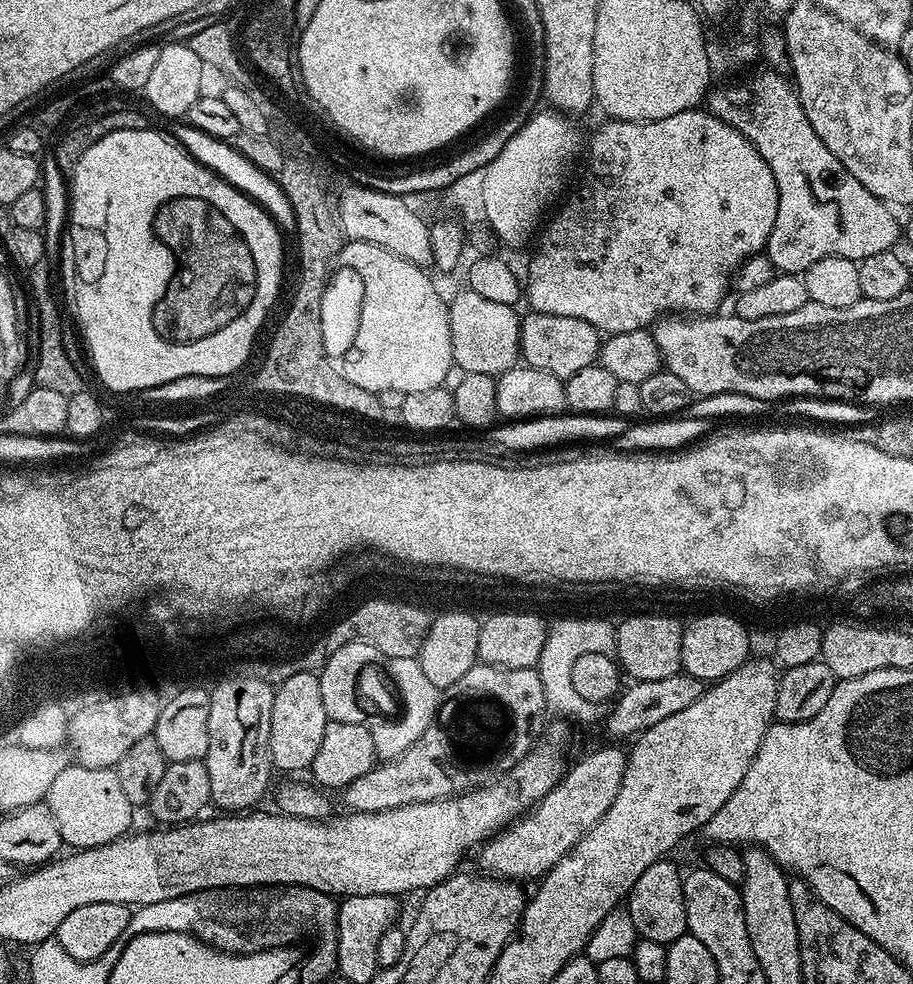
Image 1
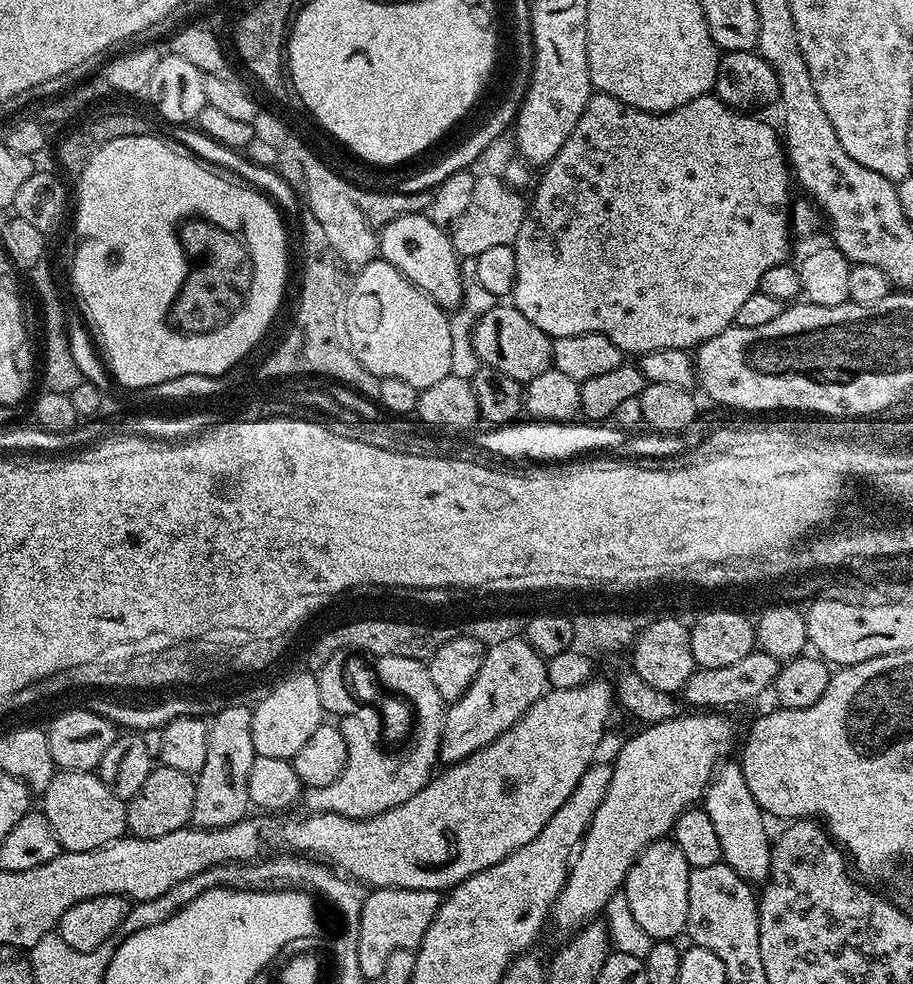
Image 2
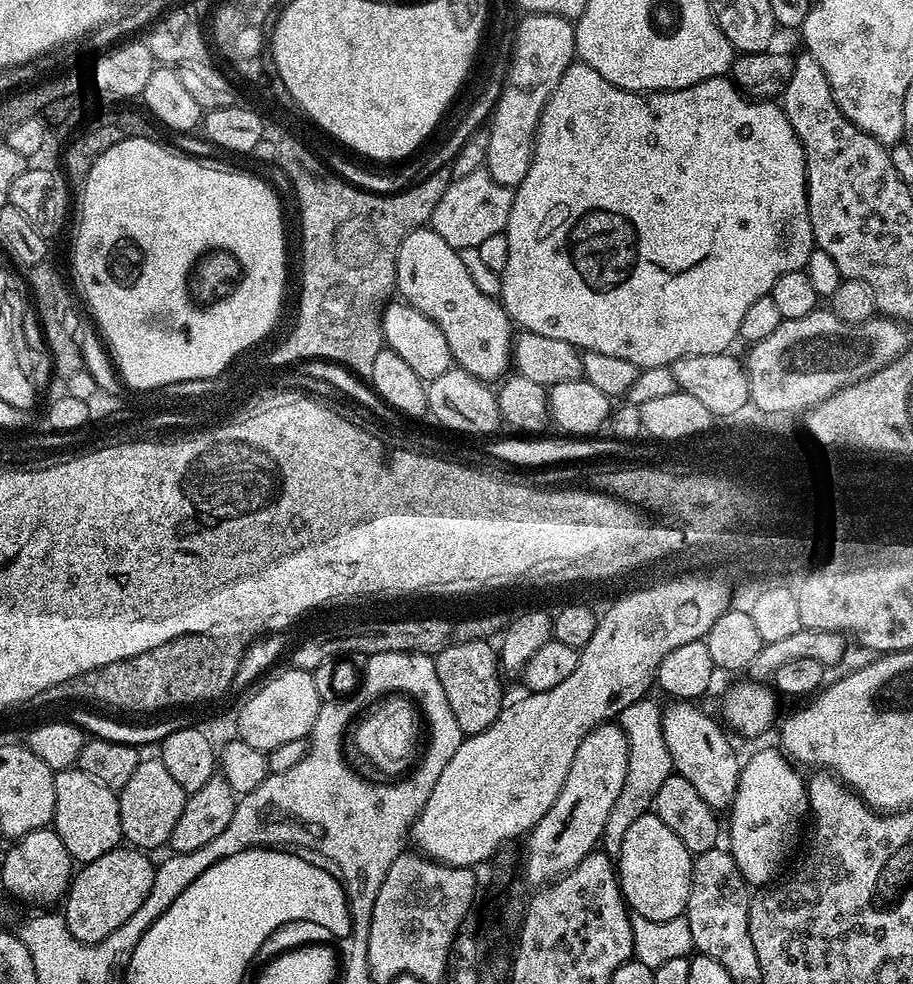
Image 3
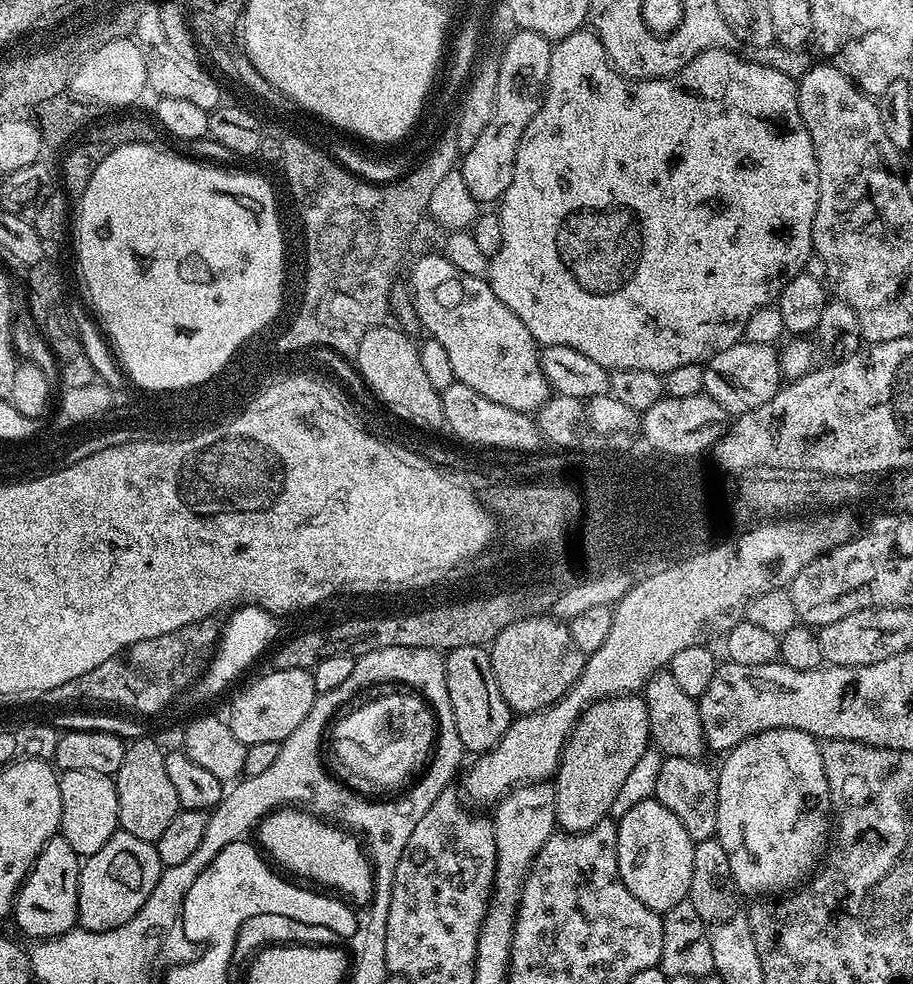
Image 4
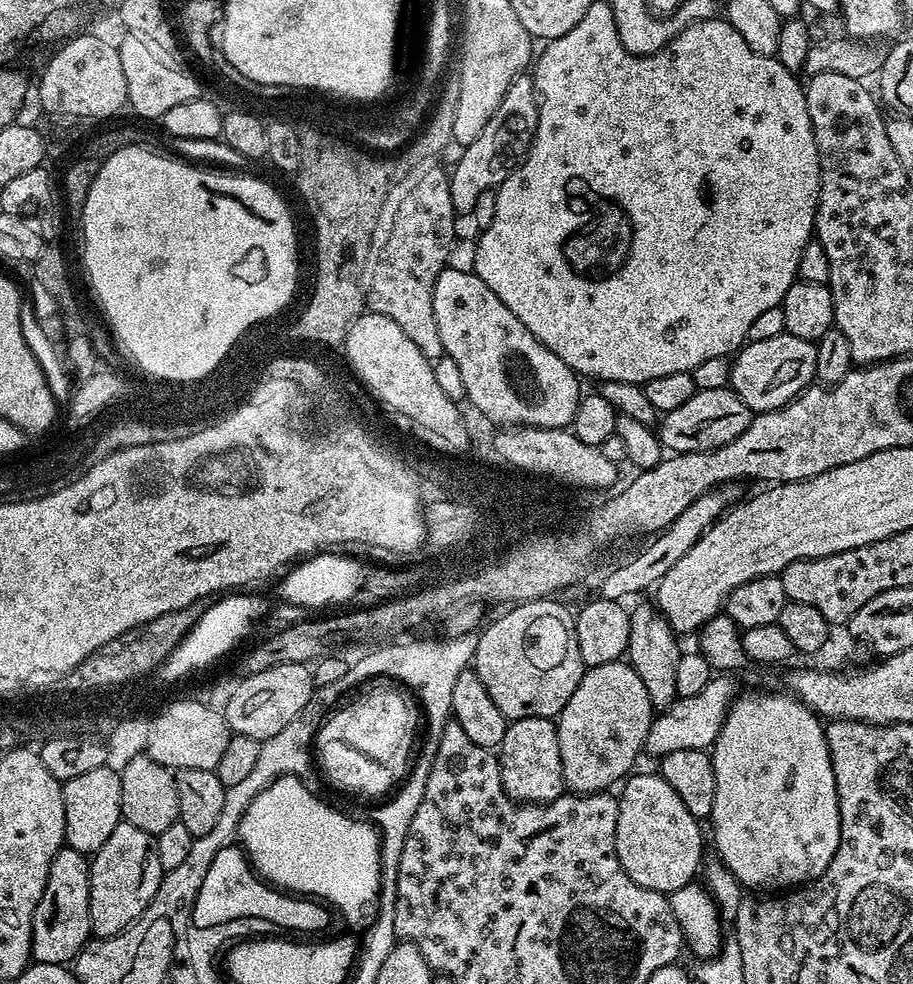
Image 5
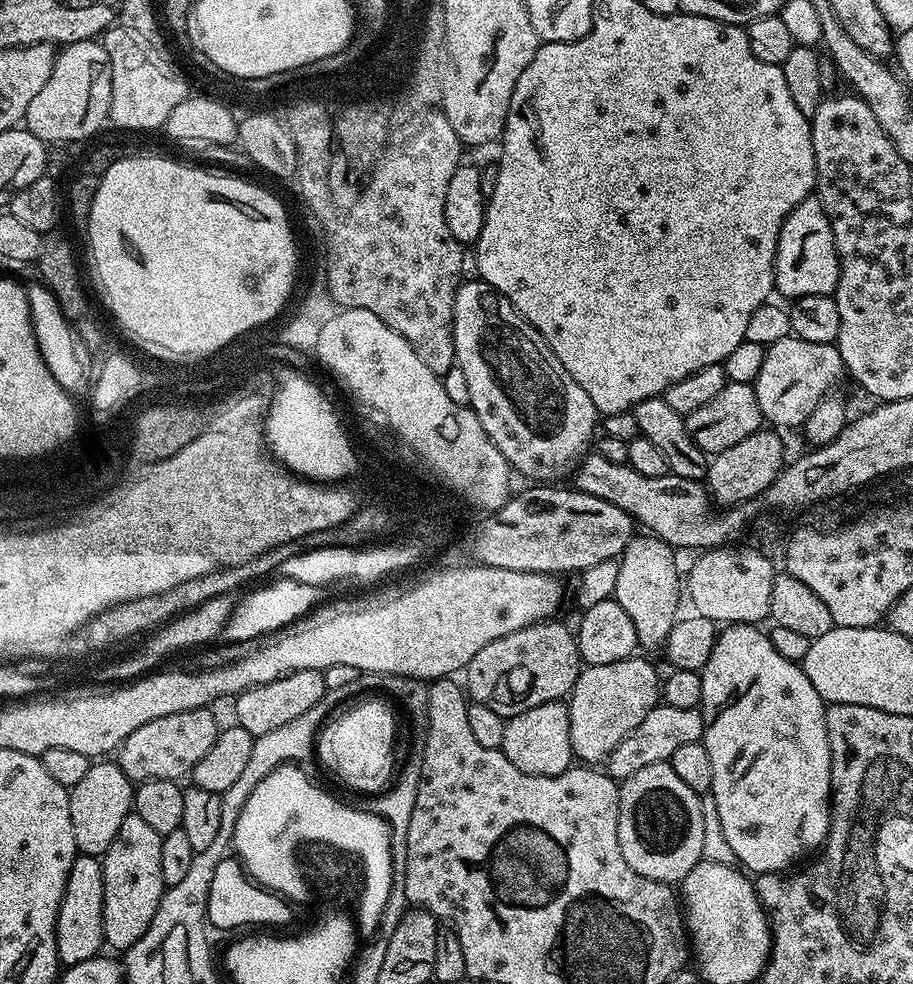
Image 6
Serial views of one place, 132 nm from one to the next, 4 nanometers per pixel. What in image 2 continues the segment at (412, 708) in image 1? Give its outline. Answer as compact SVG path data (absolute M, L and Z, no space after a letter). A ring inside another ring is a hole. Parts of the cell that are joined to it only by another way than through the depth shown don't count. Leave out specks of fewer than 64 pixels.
M382 657L375 661L374 676L389 688L389 693L410 702L414 709L410 742L400 748L401 752L387 752L381 737L381 713L375 707L357 707L354 714L343 717L338 724L342 738L346 738L346 766L330 786L314 788L307 793L312 812L333 812L365 820L406 802L406 798L414 798L434 775L435 764L440 760L446 702L430 679L427 663L414 658Z

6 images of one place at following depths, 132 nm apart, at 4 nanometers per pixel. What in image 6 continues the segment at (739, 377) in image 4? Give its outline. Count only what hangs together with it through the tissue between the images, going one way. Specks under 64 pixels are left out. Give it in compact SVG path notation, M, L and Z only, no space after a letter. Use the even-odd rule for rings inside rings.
M787 336L782 338L782 342L774 342L764 349L762 370L758 370L754 381L758 406L769 425L775 426L780 430L785 430L784 428L799 429L810 418L810 414L814 414L814 406L818 406L818 402L825 399L831 393L828 391L840 379L845 379L845 376L844 363L835 344L806 342L797 336Z

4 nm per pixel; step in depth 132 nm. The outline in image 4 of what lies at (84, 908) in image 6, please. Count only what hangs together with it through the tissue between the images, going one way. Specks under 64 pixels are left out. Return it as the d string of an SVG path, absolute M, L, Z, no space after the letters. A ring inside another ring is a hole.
M59 834L52 836L38 854L32 869L16 892L14 920L33 941L49 940L71 932L78 924L78 878L82 857Z

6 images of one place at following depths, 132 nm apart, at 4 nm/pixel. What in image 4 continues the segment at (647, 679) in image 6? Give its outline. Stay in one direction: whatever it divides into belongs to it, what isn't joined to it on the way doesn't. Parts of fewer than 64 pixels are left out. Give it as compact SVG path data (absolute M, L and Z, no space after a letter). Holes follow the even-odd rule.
M643 695L611 696L594 702L580 716L580 721L572 728L568 741L564 743L564 753L560 755L560 766L556 769L556 822L561 832L582 833L594 828L598 822L609 819L615 795L622 782L629 777L638 760L650 748L648 734L648 711Z

